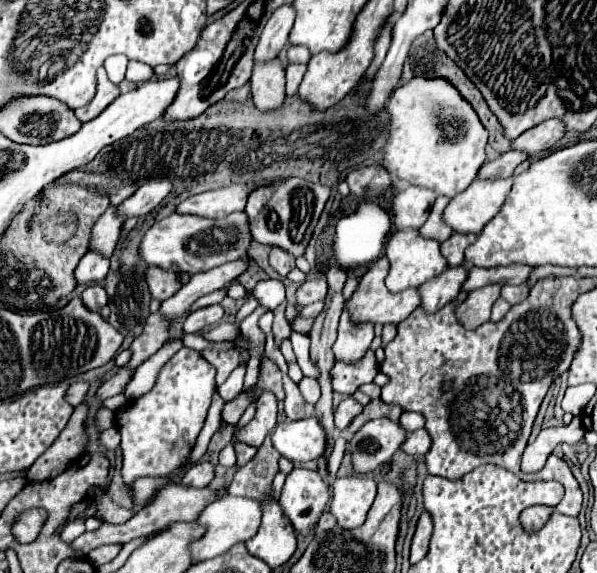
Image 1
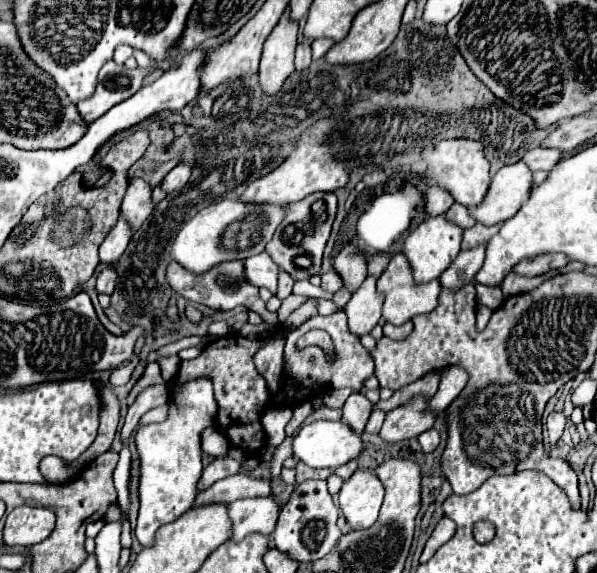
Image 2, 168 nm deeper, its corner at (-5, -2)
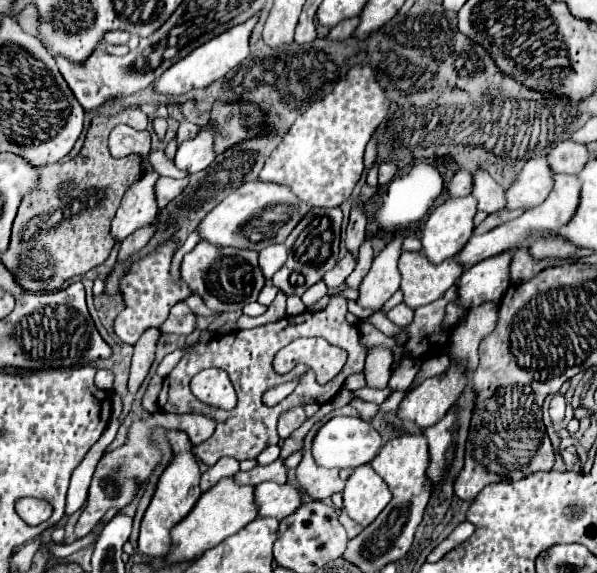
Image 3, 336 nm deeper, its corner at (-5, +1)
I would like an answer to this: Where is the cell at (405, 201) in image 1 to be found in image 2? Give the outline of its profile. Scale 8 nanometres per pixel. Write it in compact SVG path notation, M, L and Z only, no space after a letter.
M430 187L426 191L426 201L424 201L424 211L428 217L438 217L444 215L450 205L454 203L454 199L450 199L450 195L446 195L444 191L440 191L440 187Z

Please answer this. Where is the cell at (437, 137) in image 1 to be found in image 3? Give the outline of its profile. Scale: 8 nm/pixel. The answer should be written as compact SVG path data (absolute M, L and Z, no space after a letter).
M476 172L474 174L474 198L478 200L478 210L492 214L498 212L506 206L506 194L500 184L496 184L490 174L486 172Z

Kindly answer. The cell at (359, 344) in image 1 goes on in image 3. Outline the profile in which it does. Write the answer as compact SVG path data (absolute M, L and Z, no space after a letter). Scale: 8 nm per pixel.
M402 236L390 240L386 248L374 258L370 272L364 276L360 284L358 304L362 308L380 310L386 304L386 300L400 288L398 258L402 254L402 242Z

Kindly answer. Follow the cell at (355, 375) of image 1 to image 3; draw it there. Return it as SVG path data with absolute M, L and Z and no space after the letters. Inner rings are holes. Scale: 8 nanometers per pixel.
M332 296L328 302L328 306L320 312L304 312L298 316L286 316L274 324L266 324L260 328L252 328L252 330L238 330L238 332L230 332L224 336L214 336L208 342L200 342L194 344L176 364L174 370L168 374L168 378L164 380L164 390L160 392L158 398L158 408L166 414L184 414L184 412L206 412L210 416L214 416L218 420L218 428L214 432L214 438L208 438L206 442L194 446L192 454L202 460L206 466L212 466L216 460L224 458L224 456L232 456L236 460L248 460L248 458L256 458L266 446L270 444L278 444L278 432L276 432L276 422L278 416L290 406L306 406L306 404L324 404L330 398L334 398L344 380L354 374L354 372L362 372L364 370L364 360L366 360L366 348L360 344L358 340L358 326L350 324L346 320L348 314L348 306L346 306L346 298L344 296ZM302 336L322 336L326 340L332 340L336 346L344 348L348 352L348 362L342 368L342 372L330 382L320 386L316 382L315 374L312 370L308 369L298 378L298 386L296 390L282 400L280 404L268 408L262 404L262 394L268 388L274 388L278 384L288 382L290 378L294 378L294 374L276 374L272 370L272 360L276 356L276 352L294 342L296 338ZM204 368L220 368L228 374L236 394L238 394L238 406L234 410L222 410L222 408L214 408L214 406L202 406L202 402L192 394L190 390L190 380L192 376L196 376L200 370ZM312 380L312 382L310 382Z

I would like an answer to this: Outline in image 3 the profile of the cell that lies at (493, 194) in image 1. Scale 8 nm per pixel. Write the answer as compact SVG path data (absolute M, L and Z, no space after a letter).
M536 156L526 162L518 180L506 190L508 208L534 208L542 204L554 186L554 172L546 156Z

